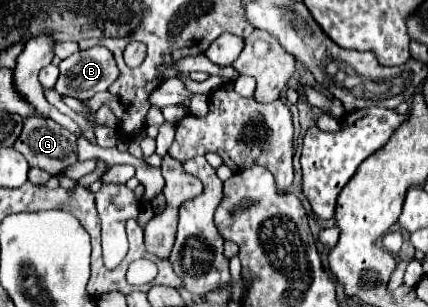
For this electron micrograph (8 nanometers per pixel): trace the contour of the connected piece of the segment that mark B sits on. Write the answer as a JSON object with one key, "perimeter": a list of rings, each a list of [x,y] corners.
{"perimeter":[[[103,46],[79,50],[59,64],[59,80],[55,90],[63,96],[87,100],[97,92],[105,92],[117,78],[119,68],[113,52]]]}

